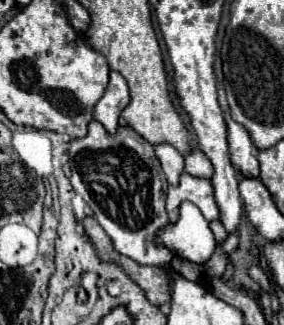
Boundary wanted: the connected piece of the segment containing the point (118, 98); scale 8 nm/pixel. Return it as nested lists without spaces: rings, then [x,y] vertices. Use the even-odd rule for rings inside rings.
[[[110,71],[110,83],[102,95],[102,99],[94,107],[94,119],[100,121],[108,133],[114,133],[118,127],[118,115],[128,105],[128,85],[126,79],[118,71]]]

